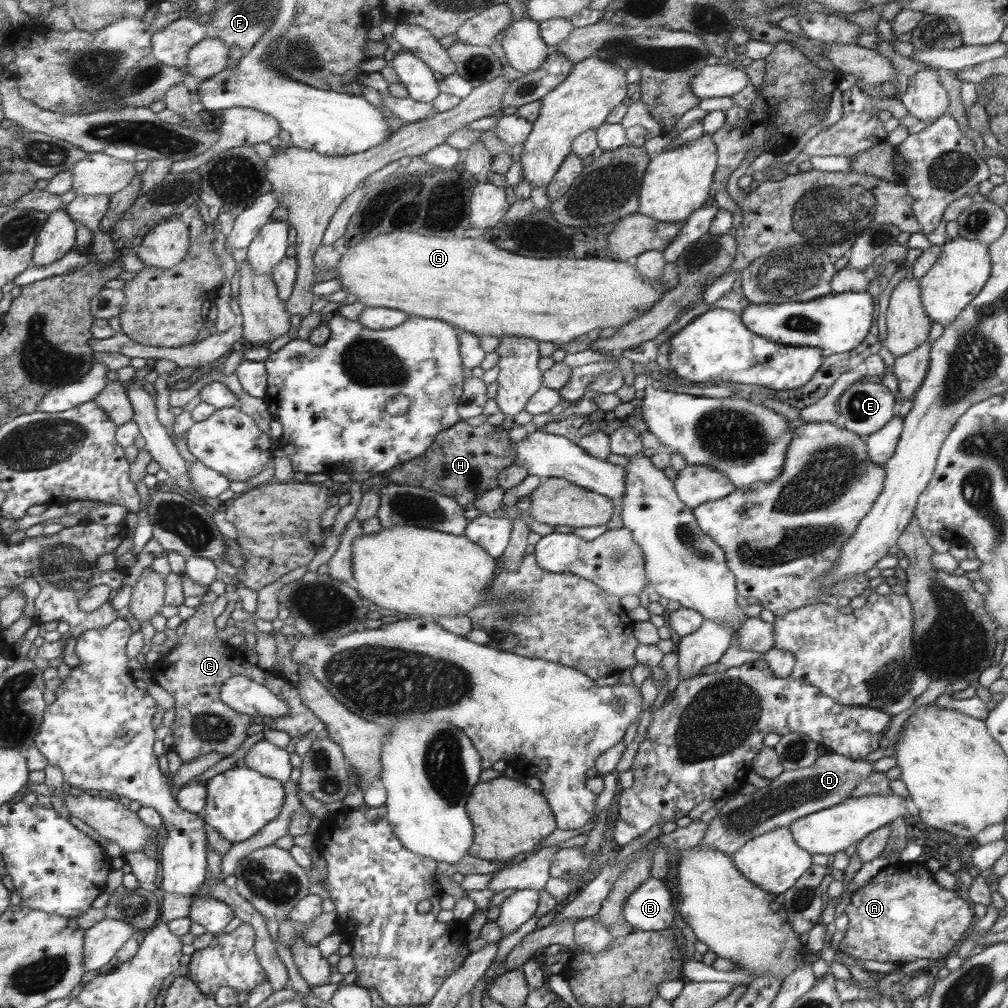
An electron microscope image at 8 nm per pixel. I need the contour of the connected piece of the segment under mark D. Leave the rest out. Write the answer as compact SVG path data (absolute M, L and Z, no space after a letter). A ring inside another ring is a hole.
M827 752L824 756L818 756L810 767L783 770L770 780L769 785L750 794L738 792L736 796L727 795L726 804L708 823L708 830L698 847L710 847L732 856L746 842L757 836L788 827L800 818L844 802L850 797L850 792L874 771L873 764Z

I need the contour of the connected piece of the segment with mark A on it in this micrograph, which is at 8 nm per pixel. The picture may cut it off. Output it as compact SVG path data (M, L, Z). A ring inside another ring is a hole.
M906 863L902 868L888 864L874 877L870 877L865 886L850 895L850 904L845 909L849 924L838 950L853 956L859 963L878 960L878 962L894 962L901 966L918 958L934 961L948 956L957 950L976 919L961 890L946 890L938 886L932 874L926 870L926 866L914 866L914 863Z

